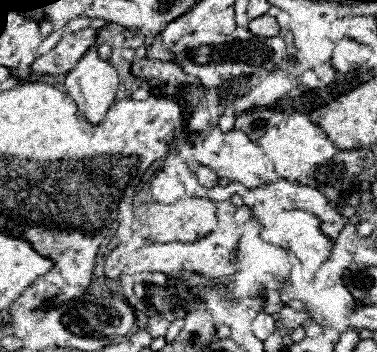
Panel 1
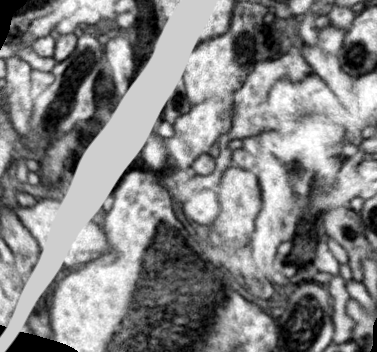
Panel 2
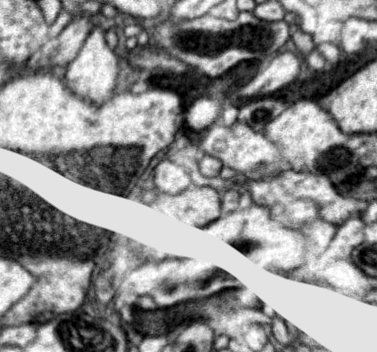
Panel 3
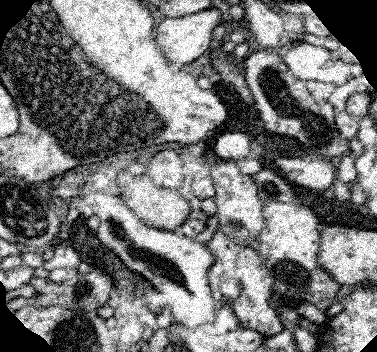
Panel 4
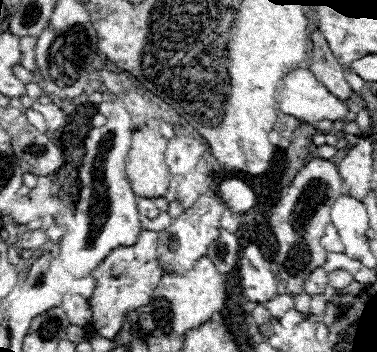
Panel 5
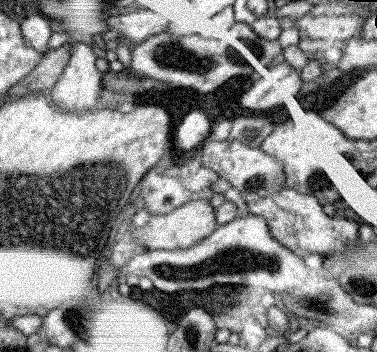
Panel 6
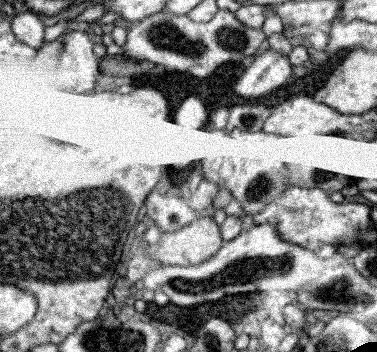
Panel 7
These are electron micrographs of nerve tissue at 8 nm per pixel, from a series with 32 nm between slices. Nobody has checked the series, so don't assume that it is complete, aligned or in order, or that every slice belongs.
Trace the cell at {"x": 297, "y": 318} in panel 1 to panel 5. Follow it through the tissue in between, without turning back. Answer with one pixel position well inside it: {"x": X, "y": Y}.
{"x": 33, "y": 240}

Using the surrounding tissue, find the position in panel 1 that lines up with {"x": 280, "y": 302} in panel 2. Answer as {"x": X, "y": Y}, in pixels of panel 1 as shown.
{"x": 106, "y": 289}

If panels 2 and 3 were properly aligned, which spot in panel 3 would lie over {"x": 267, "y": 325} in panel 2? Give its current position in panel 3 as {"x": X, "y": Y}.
{"x": 74, "y": 300}

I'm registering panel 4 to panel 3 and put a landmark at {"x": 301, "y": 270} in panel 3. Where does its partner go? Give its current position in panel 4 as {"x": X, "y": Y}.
{"x": 185, "y": 331}

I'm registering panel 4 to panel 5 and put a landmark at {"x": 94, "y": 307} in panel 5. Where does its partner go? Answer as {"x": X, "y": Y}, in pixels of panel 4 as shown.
{"x": 248, "y": 326}

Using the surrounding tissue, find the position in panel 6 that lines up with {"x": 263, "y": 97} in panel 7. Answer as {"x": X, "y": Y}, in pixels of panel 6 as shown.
{"x": 267, "y": 112}

